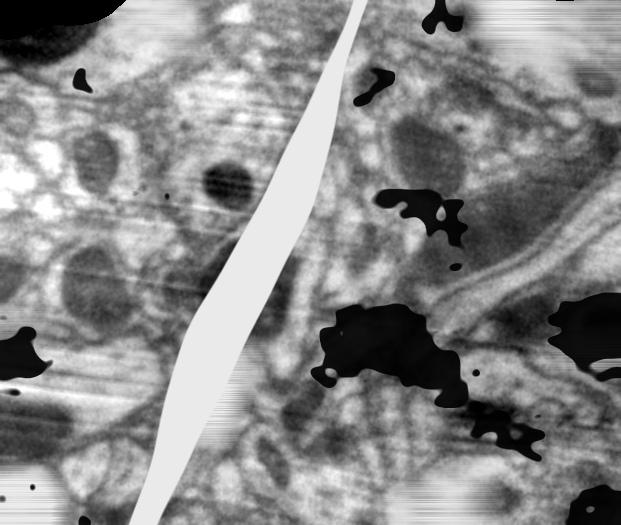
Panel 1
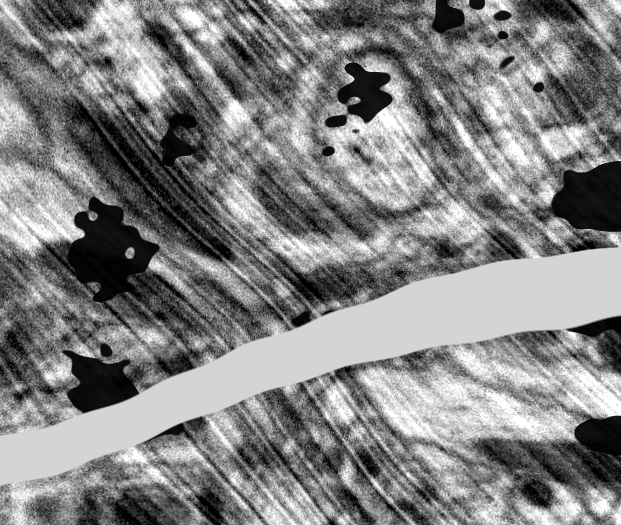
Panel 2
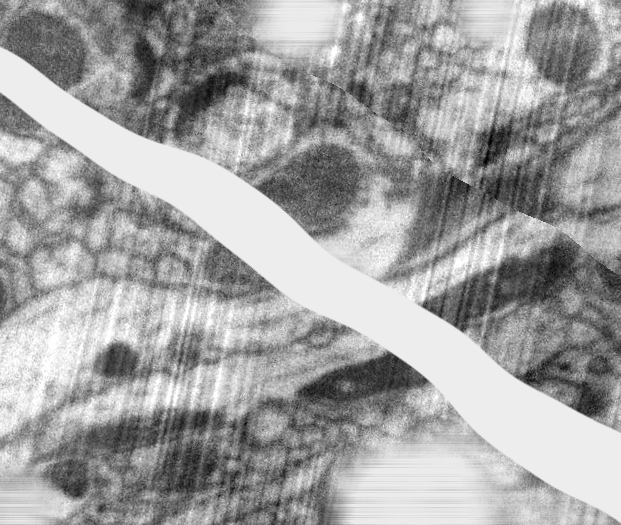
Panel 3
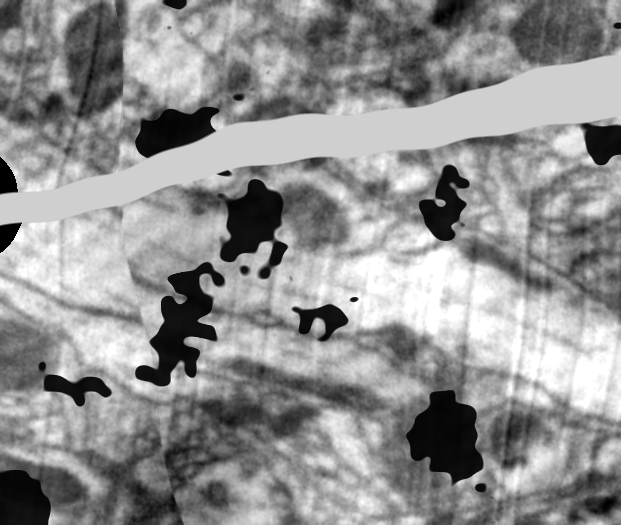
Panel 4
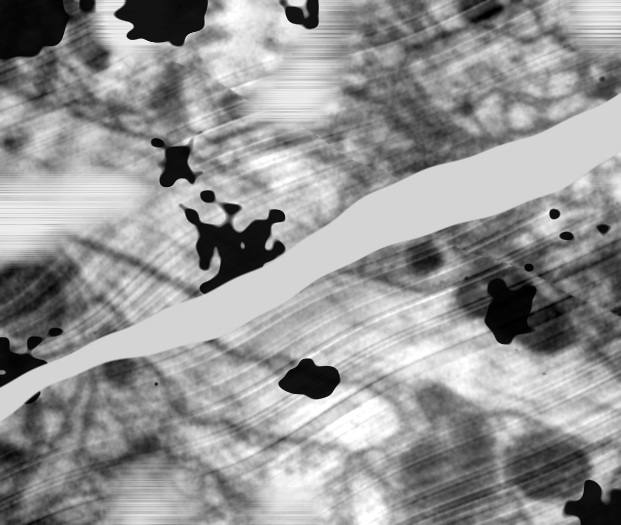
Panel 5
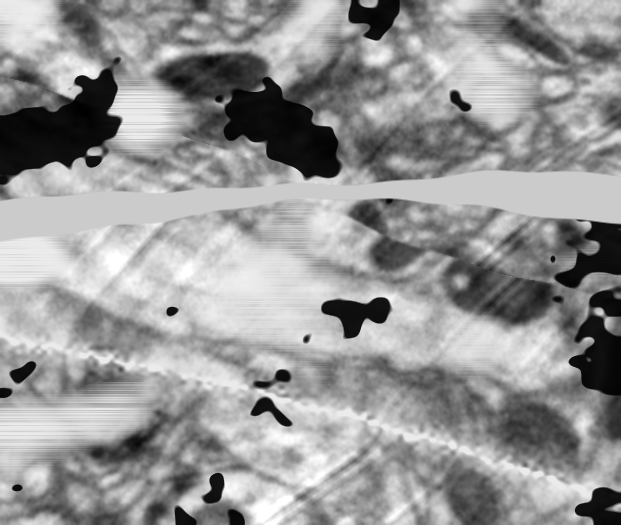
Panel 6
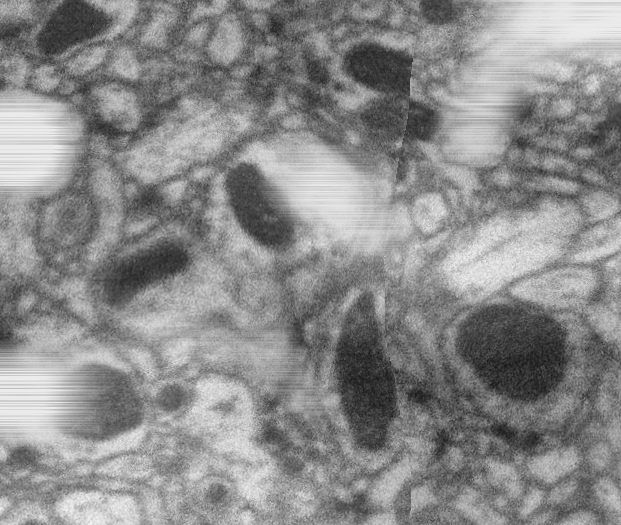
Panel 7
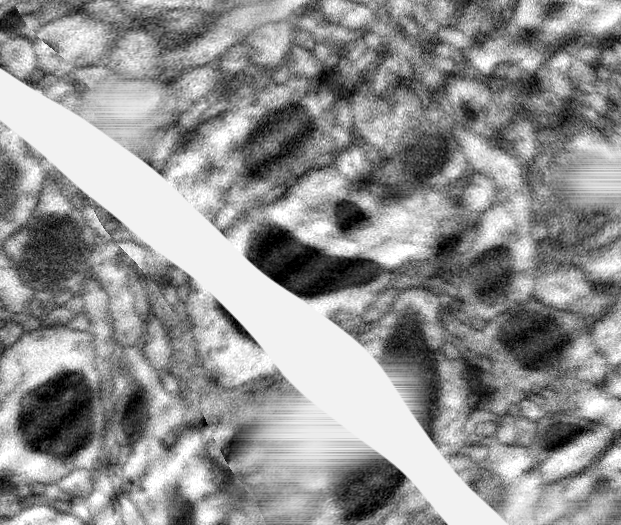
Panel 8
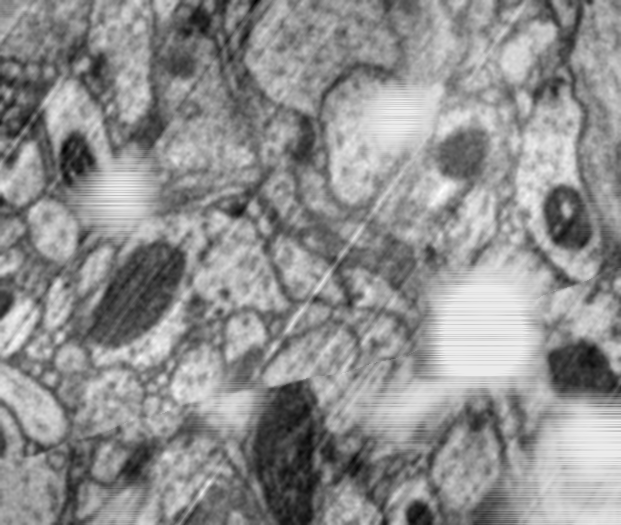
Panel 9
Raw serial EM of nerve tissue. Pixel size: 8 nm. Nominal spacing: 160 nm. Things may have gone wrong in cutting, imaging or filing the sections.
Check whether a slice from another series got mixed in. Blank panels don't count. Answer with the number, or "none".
9

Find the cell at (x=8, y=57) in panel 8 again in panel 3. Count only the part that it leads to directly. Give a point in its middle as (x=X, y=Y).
(x=17, y=152)

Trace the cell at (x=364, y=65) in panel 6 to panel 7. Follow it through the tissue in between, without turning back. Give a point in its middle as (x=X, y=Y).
(x=226, y=43)

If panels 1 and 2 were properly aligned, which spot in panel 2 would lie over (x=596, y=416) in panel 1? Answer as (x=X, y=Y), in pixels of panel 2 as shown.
(x=46, y=391)

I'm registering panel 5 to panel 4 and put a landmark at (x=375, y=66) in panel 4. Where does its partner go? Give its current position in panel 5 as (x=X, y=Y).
(x=372, y=66)

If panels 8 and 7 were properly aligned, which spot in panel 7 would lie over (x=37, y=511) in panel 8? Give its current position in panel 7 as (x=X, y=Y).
(x=70, y=491)

